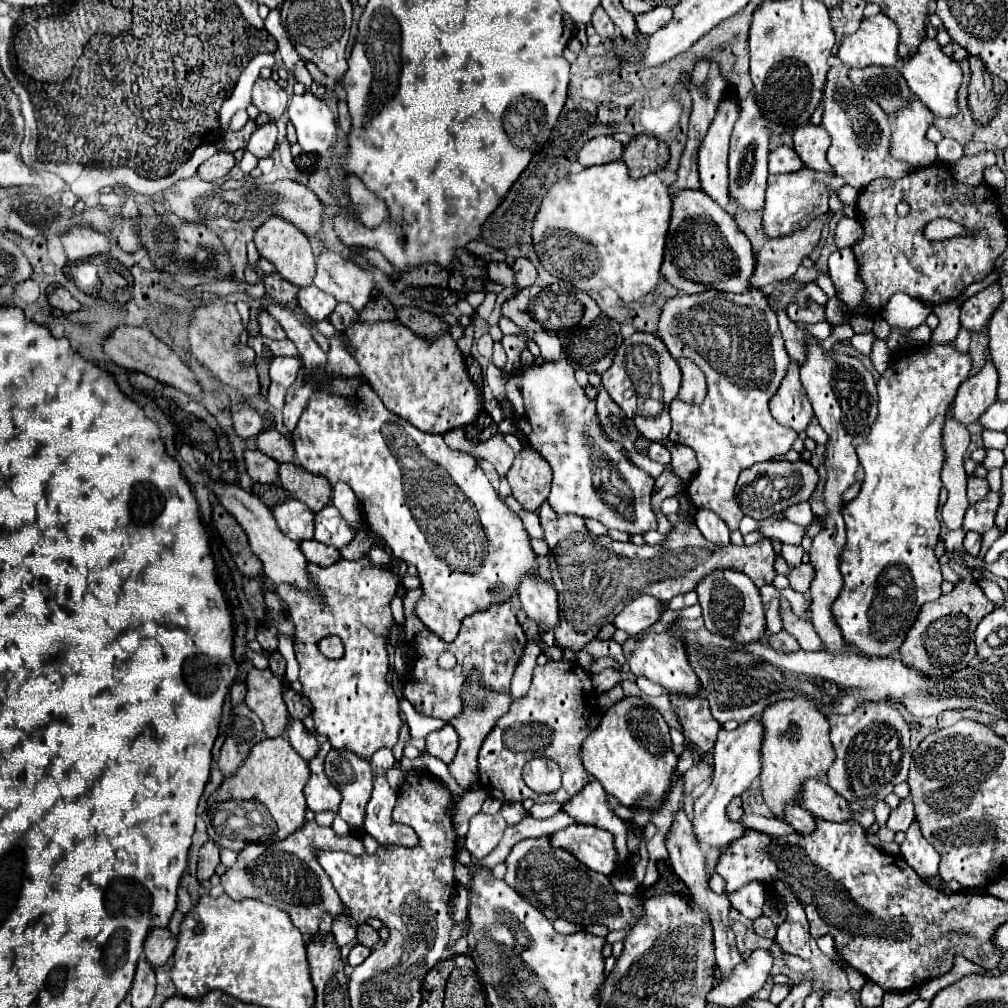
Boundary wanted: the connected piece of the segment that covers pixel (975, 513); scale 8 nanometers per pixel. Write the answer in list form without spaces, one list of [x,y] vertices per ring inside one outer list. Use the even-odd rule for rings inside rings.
[[[989,492],[985,496],[985,500],[973,504],[967,508],[967,514],[965,514],[965,522],[963,522],[963,528],[965,530],[975,530],[979,534],[991,530],[995,526],[995,510],[999,506],[999,494],[997,492]]]

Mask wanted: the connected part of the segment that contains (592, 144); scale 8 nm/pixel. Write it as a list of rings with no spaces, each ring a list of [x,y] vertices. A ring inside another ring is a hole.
[[[595,136],[589,142],[585,142],[583,148],[577,150],[577,162],[585,168],[607,164],[607,162],[619,160],[621,150],[623,150],[623,144],[613,140],[611,136]]]

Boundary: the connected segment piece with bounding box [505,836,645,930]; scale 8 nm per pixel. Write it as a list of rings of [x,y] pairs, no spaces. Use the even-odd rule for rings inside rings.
[[[547,836],[517,842],[505,864],[505,882],[551,922],[563,918],[581,926],[597,922],[609,930],[623,930],[635,926],[645,916],[643,902],[637,896],[615,892],[607,876],[581,866],[567,850],[551,848]]]

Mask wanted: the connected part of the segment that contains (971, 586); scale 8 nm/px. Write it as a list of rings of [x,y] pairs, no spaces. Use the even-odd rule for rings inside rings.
[[[959,582],[955,584],[951,594],[939,596],[933,602],[927,602],[921,612],[917,622],[913,624],[913,628],[907,634],[907,640],[901,646],[901,660],[911,666],[917,668],[929,676],[941,678],[945,674],[953,674],[953,670],[961,670],[963,666],[967,666],[973,656],[975,656],[975,630],[977,624],[983,616],[987,616],[991,610],[995,608],[993,602],[987,600],[987,596],[983,594],[981,586],[977,582]]]

